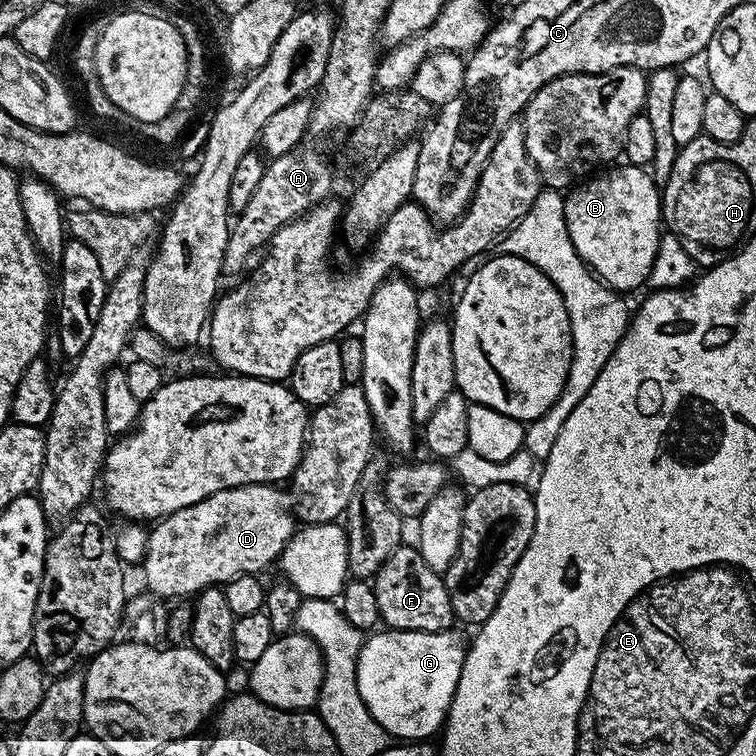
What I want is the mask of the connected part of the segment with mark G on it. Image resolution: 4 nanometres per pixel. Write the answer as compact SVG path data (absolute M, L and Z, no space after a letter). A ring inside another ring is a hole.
M384 628L371 633L359 650L358 692L370 710L371 716L389 736L404 742L422 742L432 734L439 733L447 720L449 704L453 700L458 678L464 665L464 653L467 651L466 638L451 628L436 632L398 631Z

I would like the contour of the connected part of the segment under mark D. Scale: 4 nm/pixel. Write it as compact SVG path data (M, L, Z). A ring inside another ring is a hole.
M243 484L237 488L227 488L218 494L210 494L202 502L194 502L194 506L186 506L163 517L149 531L148 544L144 547L142 569L144 568L144 584L149 588L147 591L153 597L192 598L203 588L223 586L236 576L260 574L267 564L275 565L280 551L298 527L293 509L290 504L288 508L288 500L280 490L271 484Z

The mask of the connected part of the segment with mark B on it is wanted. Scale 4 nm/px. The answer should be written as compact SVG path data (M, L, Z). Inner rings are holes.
M612 166L599 174L589 175L583 182L577 183L564 196L564 213L566 230L570 230L570 242L574 242L574 250L578 250L578 254L587 262L588 267L608 287L616 289L621 294L628 294L631 288L643 285L647 281L652 269L662 232L662 192L643 167L616 167Z

